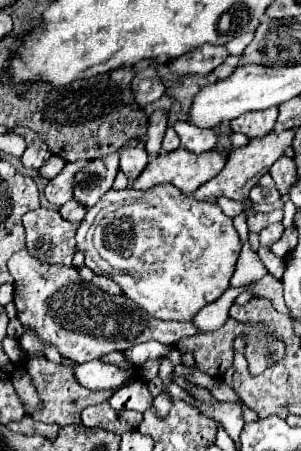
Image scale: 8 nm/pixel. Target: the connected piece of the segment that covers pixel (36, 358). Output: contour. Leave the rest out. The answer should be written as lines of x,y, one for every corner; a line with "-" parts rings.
19,347
19,353
25,355
21,367
31,377
31,383
35,385
37,395
41,397
41,409
37,409
37,411
31,413
31,417
35,421
57,423
57,425
77,425
77,423
81,423
81,411
85,407
97,405
97,403
103,403
103,401
109,401
111,391
93,391
93,389
83,387
75,379
75,365
77,363
71,361
69,357
63,357
61,363
53,363
45,355
27,355
23,351
23,347

